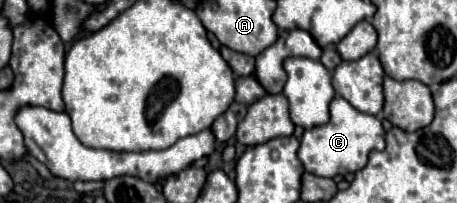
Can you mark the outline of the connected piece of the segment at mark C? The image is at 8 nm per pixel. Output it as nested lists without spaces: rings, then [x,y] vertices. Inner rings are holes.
[[[334,97],[330,103],[330,121],[326,125],[304,131],[304,137],[298,149],[298,159],[312,175],[336,177],[336,175],[360,171],[368,161],[368,153],[374,149],[376,151],[384,149],[384,129],[380,119],[376,115],[356,111],[342,97]]]

